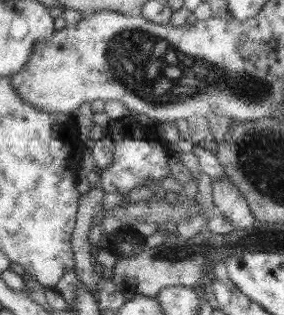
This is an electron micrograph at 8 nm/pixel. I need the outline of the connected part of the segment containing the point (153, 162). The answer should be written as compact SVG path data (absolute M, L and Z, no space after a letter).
M125 117L112 121L111 126L115 128L116 140L113 149L115 160L113 160L113 166L106 167L100 174L102 188L106 192L117 192L122 197L139 186L145 186L147 180L157 183L169 174L167 158L165 158L167 154L163 152L159 141L153 142L144 136L140 123Z

